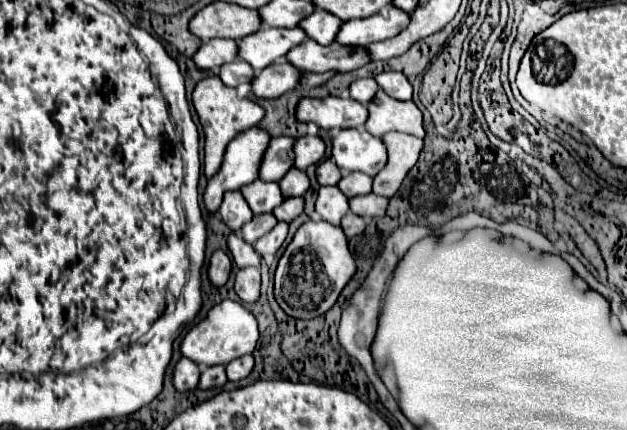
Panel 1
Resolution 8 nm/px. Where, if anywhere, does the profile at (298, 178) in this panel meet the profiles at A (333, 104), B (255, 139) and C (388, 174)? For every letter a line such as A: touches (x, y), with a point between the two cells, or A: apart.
A: apart
B: apart
C: apart

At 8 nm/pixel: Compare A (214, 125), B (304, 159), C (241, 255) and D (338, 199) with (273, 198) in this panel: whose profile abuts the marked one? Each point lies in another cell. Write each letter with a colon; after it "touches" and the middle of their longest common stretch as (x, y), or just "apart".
A: apart
B: apart
C: apart
D: apart

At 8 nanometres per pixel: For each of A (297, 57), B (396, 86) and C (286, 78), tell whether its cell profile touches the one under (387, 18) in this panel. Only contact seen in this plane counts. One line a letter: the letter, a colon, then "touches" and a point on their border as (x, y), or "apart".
A: touches (348, 46)
B: apart
C: apart

